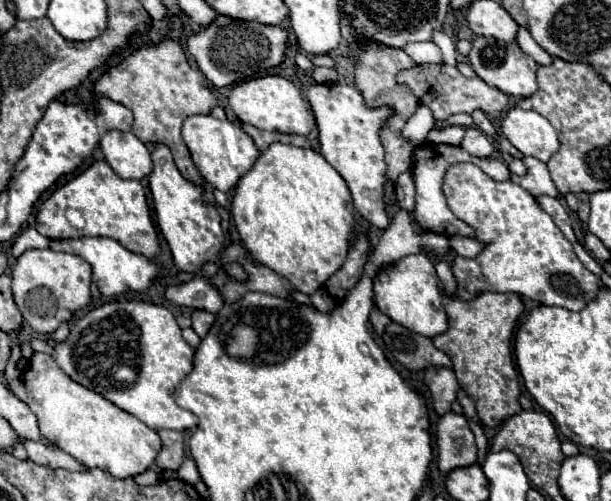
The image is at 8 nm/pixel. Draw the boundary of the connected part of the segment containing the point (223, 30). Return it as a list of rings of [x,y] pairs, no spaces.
[[[217,16],[211,26],[203,28],[199,34],[187,40],[187,50],[195,58],[199,70],[207,80],[221,88],[247,78],[253,78],[257,72],[273,68],[281,62],[287,44],[287,32],[279,26],[265,26],[257,22],[243,22],[227,16]]]

